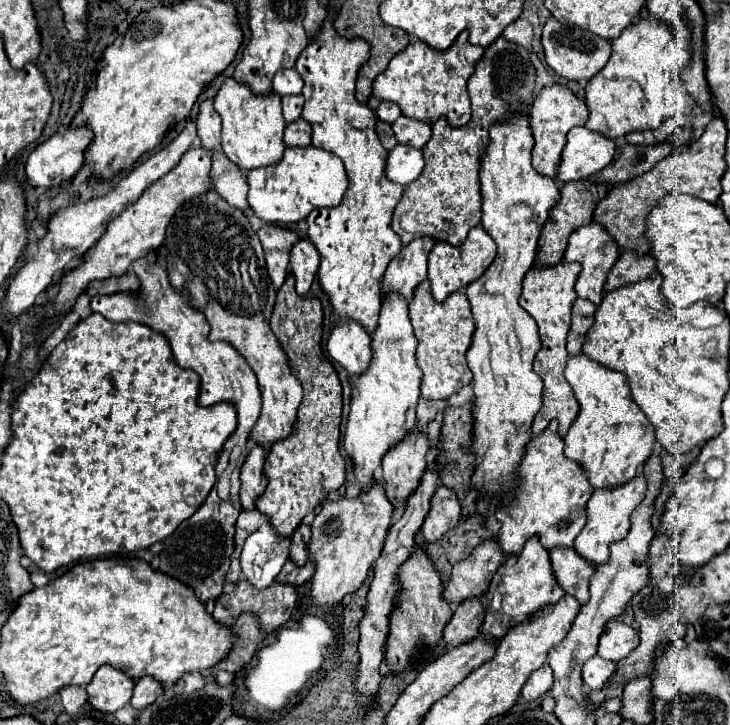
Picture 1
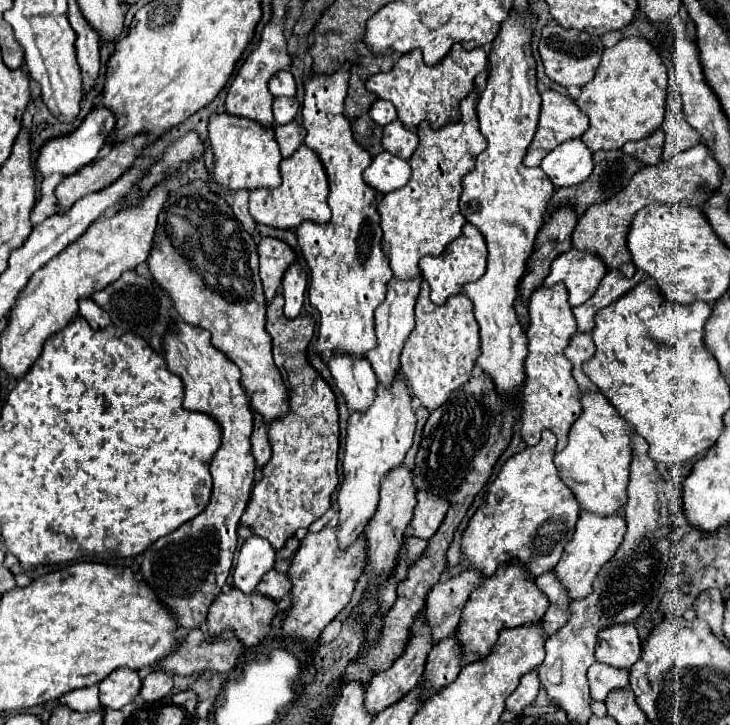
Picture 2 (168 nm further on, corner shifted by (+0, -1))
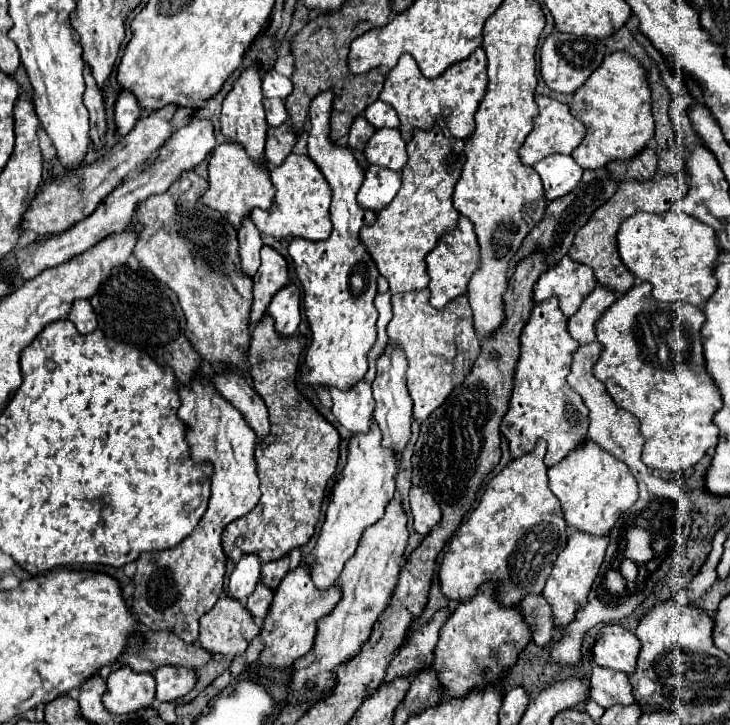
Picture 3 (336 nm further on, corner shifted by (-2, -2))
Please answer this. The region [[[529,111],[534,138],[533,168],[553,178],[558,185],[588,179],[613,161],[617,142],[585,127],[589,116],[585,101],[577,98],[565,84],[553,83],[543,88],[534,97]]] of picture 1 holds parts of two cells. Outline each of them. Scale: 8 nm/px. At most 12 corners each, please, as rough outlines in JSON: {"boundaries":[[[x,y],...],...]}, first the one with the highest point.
{"boundaries":[[[565,84],[546,86],[529,111],[533,168],[555,179],[584,100]],[[572,128],[555,183],[584,180],[613,161],[616,143]]]}

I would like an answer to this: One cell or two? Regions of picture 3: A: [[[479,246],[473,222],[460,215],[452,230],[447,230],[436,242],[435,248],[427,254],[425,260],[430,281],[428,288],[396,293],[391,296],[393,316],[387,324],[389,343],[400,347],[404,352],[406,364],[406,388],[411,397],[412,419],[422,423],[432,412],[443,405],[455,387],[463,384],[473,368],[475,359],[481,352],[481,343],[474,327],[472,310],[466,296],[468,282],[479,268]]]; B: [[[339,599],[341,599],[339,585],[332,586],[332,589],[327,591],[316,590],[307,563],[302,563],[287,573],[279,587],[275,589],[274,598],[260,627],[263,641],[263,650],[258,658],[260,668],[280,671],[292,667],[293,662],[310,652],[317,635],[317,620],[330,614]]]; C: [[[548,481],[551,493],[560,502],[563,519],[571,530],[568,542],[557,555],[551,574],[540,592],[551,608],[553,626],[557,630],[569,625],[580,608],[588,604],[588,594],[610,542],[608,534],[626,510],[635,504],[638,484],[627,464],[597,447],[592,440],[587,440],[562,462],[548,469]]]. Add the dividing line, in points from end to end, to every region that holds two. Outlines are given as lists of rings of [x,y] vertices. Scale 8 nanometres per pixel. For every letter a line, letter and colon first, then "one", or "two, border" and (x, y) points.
A: two, border (428, 288), (429, 302), (435, 308), (441, 308), (457, 295), (465, 295)
B: one
C: two, border (571, 531), (577, 530), (590, 533), (593, 536), (607, 537)

